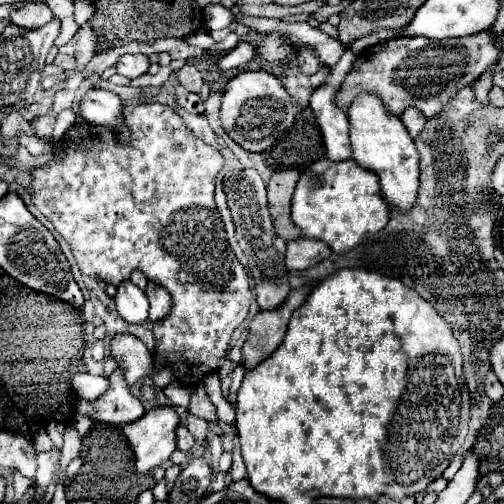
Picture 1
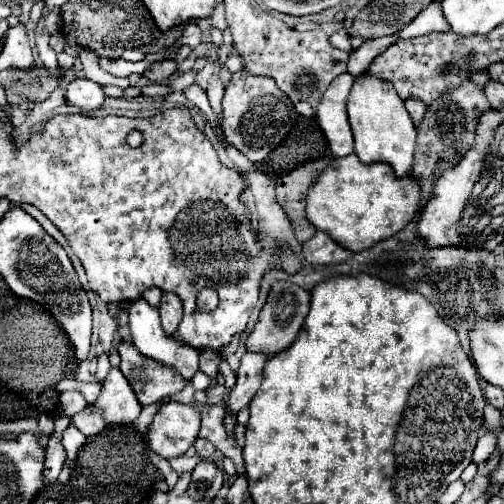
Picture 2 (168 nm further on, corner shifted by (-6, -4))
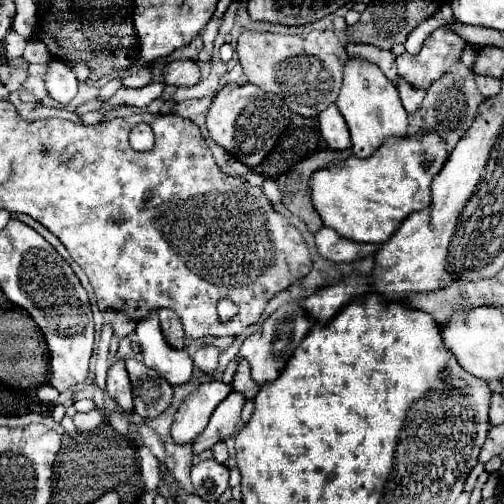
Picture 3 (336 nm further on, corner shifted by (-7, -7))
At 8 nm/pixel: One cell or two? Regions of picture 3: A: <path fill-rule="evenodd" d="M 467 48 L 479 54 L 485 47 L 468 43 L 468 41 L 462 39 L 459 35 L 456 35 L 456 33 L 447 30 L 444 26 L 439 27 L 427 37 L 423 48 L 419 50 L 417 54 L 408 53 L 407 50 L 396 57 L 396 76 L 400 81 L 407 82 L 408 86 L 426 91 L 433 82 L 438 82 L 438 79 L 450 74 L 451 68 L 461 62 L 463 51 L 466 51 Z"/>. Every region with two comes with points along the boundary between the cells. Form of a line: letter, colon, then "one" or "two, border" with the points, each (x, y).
A: one

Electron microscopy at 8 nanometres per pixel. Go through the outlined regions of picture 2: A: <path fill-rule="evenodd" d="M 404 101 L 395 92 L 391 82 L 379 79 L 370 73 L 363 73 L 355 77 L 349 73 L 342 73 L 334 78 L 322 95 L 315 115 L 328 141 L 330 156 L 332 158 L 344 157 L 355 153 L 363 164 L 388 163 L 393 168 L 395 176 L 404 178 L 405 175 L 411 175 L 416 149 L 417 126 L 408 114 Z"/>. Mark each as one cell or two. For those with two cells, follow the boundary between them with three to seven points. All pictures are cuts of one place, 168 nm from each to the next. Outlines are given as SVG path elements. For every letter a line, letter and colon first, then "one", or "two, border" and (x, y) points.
A: two, border (355, 77), (345, 101), (354, 152)

